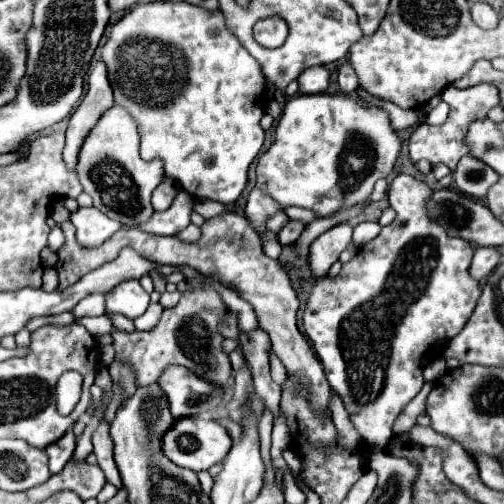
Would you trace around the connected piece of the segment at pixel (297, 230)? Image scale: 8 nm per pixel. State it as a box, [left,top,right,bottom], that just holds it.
[279,220,305,246]

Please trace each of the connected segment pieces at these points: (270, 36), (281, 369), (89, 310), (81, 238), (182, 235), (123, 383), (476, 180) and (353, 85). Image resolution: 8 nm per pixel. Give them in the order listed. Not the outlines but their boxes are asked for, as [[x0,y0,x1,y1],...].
[[253,18,287,48],[269,350,287,386],[73,294,105,318],[71,208,121,248],[177,224,201,242],[105,360,136,424],[453,154,499,200],[337,62,359,94]]

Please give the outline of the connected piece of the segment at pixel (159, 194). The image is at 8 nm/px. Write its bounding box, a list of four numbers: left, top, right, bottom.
[151,176,179,210]

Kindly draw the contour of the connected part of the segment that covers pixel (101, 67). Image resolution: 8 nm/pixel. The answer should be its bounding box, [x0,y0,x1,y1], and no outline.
[63,62,113,172]

